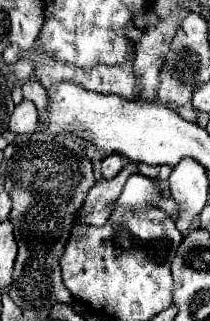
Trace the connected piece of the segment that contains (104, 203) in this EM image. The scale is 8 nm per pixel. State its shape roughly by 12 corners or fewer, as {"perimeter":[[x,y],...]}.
{"perimeter":[[125,165],[115,179],[99,179],[83,203],[89,225],[103,225],[115,197],[133,173]]}

